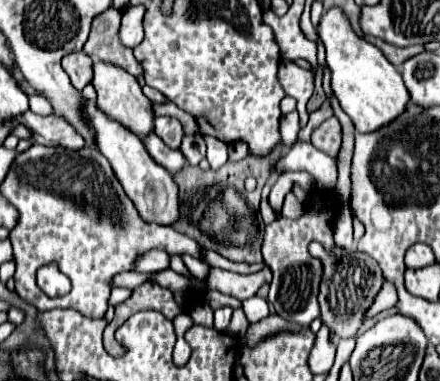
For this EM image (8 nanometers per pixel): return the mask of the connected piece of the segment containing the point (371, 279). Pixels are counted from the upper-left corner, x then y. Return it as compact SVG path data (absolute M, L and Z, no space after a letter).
M311 243L309 253L319 257L323 263L323 277L319 287L319 307L321 307L321 321L329 327L335 339L353 337L365 321L365 311L373 305L377 293L381 291L385 277L381 275L381 267L369 259L369 255L353 249L345 251L341 247L333 247L333 251L325 251L321 243Z

